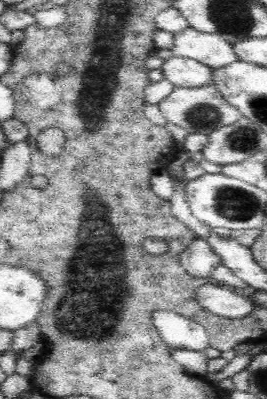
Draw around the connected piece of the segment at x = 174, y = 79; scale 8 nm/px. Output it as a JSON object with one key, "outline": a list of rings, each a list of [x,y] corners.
{"outline":[[[172,57],[162,65],[166,80],[175,87],[203,88],[215,82],[215,72],[211,66],[200,61],[182,57]]]}

